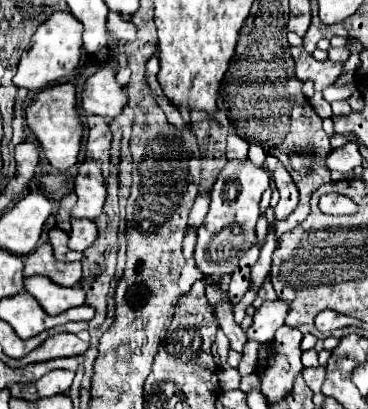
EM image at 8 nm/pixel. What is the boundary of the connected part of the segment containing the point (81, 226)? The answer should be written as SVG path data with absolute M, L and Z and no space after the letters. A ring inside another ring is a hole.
M72 219L72 231L68 239L68 247L74 251L84 251L94 243L98 235L96 223L90 219Z

